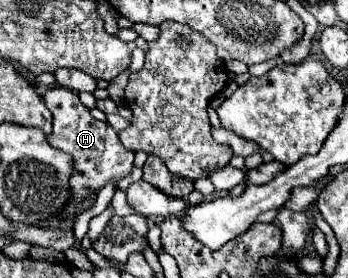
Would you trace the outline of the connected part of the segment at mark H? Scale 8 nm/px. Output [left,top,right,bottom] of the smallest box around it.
[42,88,134,232]

